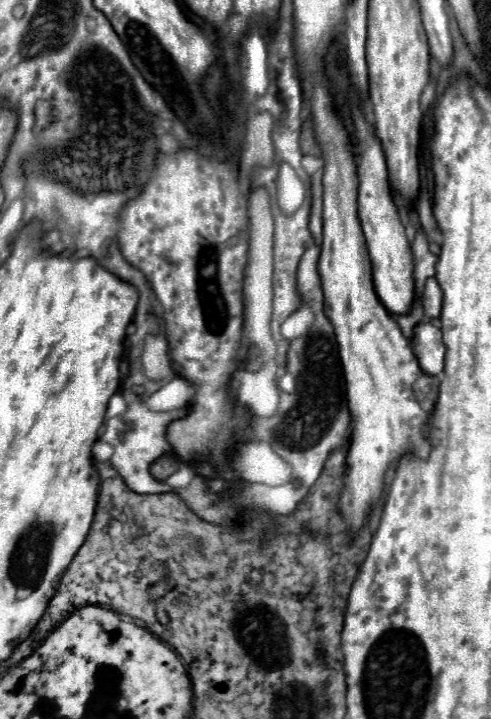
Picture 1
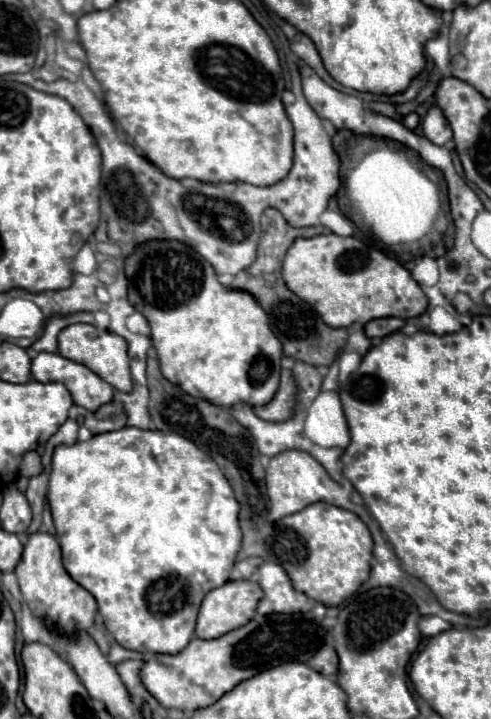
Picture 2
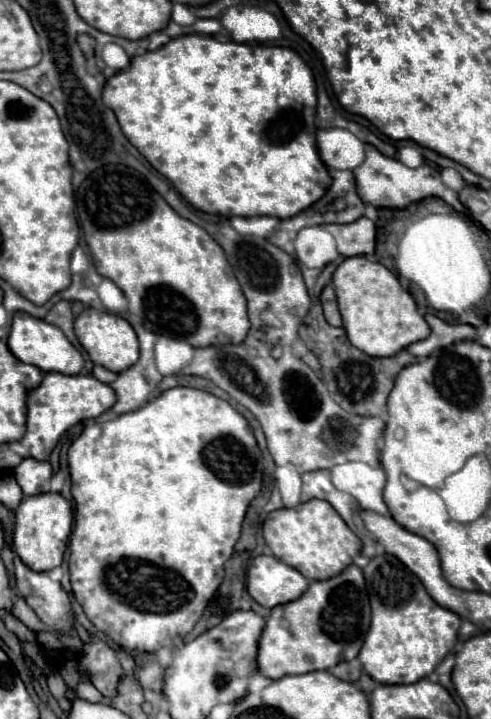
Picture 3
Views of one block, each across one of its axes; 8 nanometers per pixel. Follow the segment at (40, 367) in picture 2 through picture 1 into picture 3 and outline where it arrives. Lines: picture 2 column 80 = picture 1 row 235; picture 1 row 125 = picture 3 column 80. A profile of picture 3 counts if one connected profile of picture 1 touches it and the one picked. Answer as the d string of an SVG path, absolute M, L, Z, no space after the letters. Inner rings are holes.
M16 312L12 318L10 326L10 336L8 336L8 348L14 352L14 356L26 364L38 366L42 372L60 372L60 374L78 374L82 370L84 358L82 354L70 344L70 340L64 336L64 332L48 324L46 320L34 318L26 312Z

